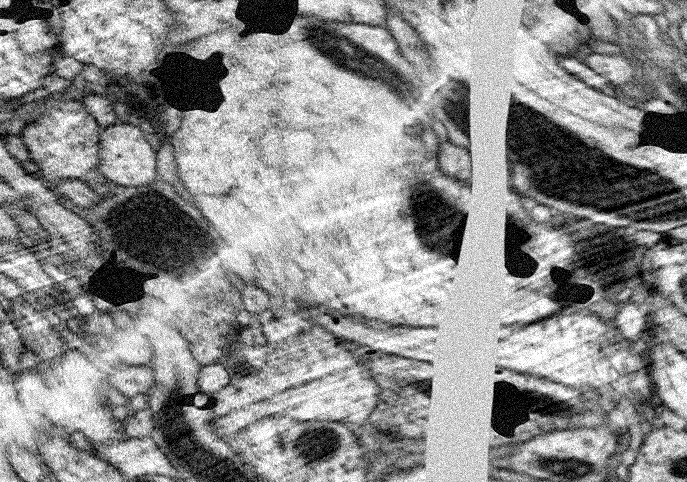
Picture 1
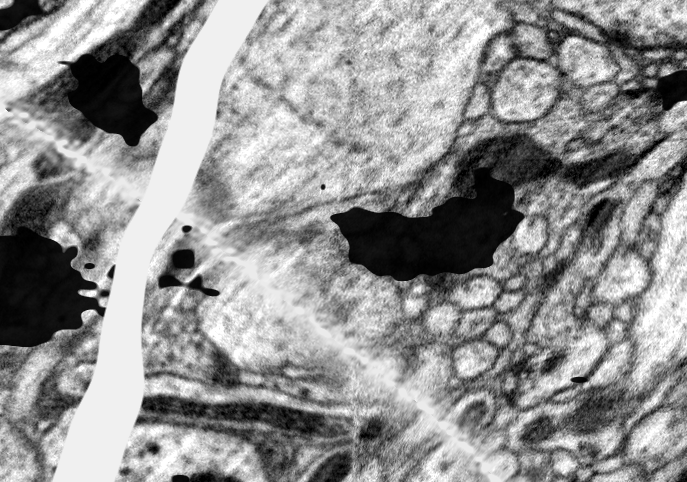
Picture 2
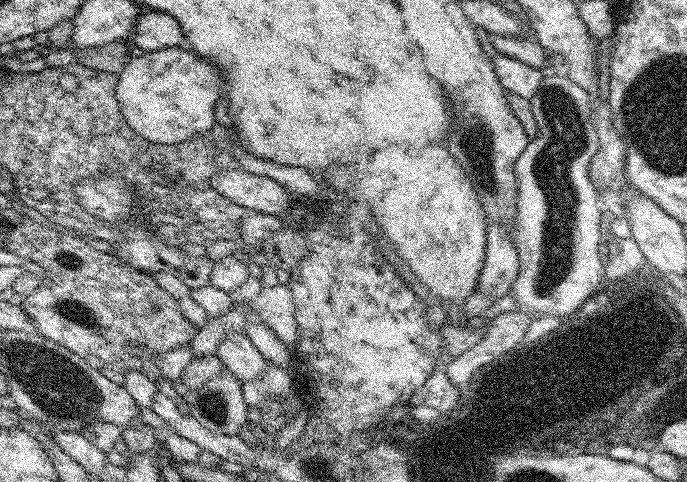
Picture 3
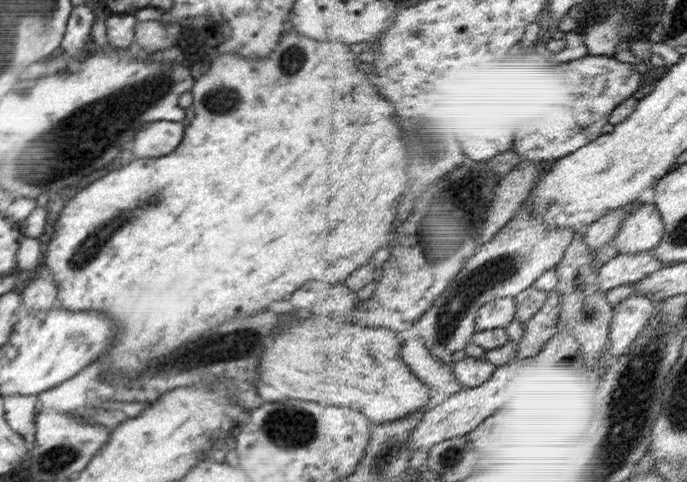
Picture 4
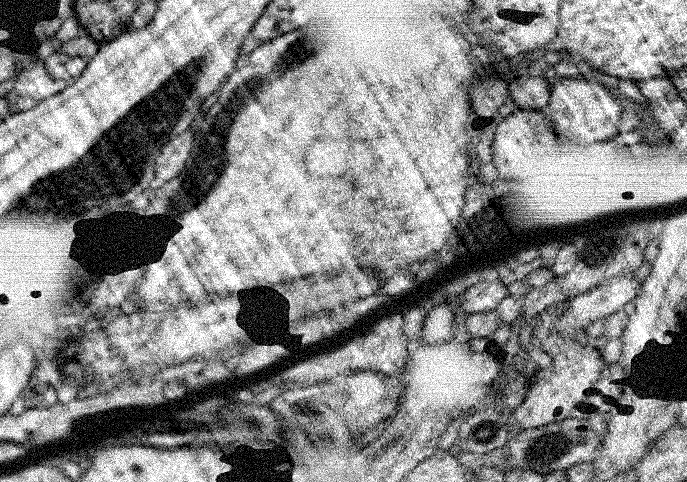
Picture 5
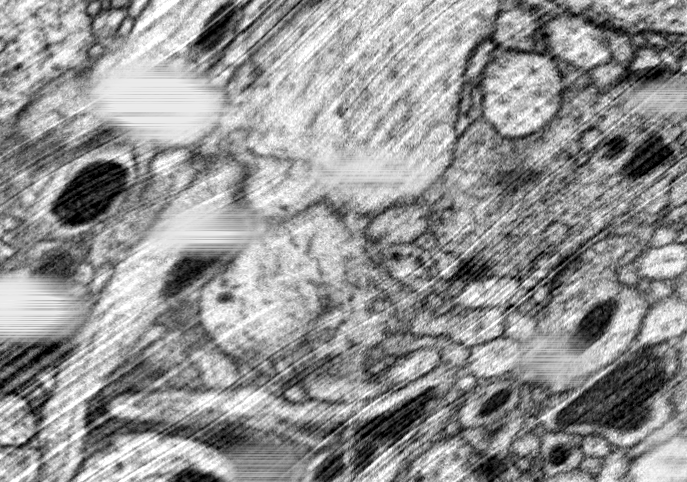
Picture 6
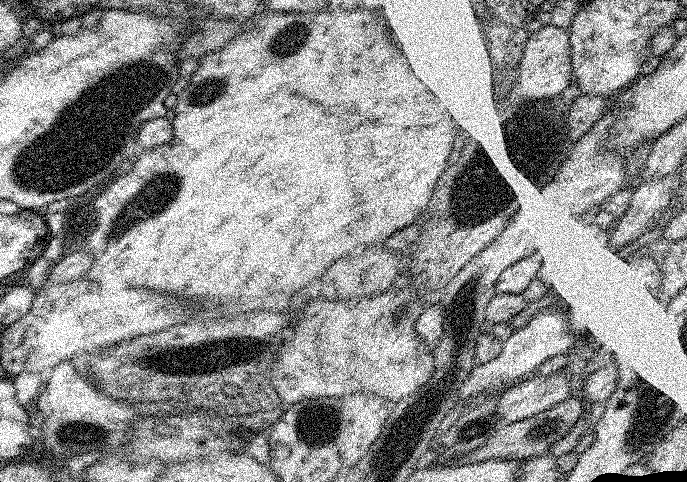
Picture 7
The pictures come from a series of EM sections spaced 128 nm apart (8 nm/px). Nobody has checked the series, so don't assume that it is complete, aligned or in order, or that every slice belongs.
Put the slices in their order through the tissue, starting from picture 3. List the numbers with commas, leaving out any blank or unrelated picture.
3, 6, 2, 5, 1, 7, 4

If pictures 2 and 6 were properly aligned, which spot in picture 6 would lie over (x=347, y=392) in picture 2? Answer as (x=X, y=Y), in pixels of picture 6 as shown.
(x=348, y=396)

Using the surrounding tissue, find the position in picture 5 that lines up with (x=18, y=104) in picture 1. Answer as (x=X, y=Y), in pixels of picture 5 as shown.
(x=620, y=84)

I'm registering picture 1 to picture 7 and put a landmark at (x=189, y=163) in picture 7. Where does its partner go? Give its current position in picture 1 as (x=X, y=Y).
(x=409, y=204)

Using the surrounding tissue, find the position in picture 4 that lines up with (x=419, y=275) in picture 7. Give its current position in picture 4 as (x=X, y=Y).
(x=389, y=308)

